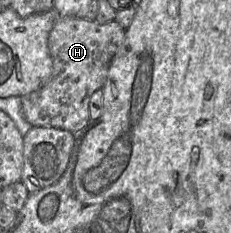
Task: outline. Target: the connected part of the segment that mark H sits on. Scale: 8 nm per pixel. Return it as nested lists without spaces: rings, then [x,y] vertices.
[[[60,16],[52,28],[48,47],[52,58],[52,73],[39,89],[20,96],[24,118],[33,127],[53,127],[78,134],[90,122],[89,102],[92,94],[102,89],[108,76],[111,61],[125,37],[126,29],[118,22],[97,23],[84,17]]]

